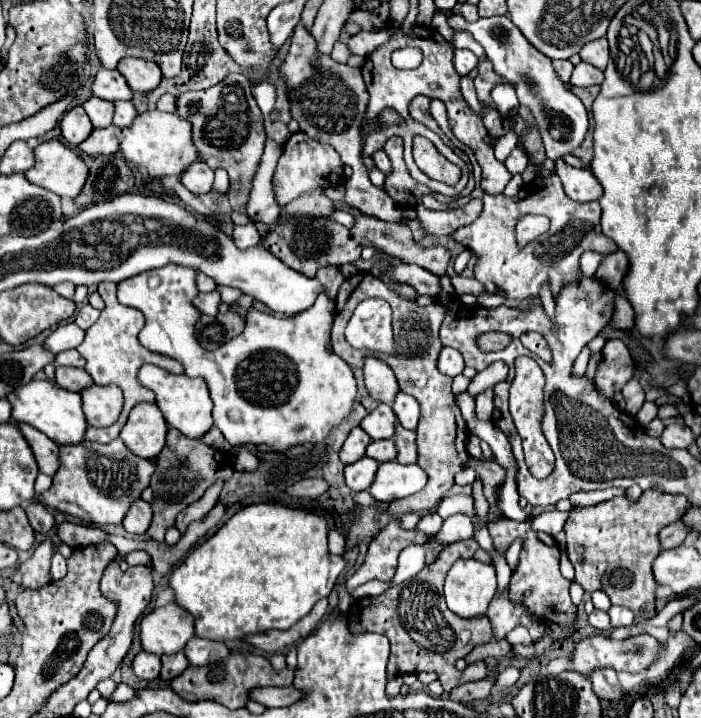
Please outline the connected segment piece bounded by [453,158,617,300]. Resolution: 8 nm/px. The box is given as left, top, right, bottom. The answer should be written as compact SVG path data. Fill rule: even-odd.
M471 160L473 174L477 180L475 190L469 198L481 198L485 208L481 216L475 220L475 224L467 228L459 228L459 232L453 234L457 242L461 242L465 248L471 248L477 254L475 264L475 278L489 290L497 290L501 296L511 300L539 300L539 286L549 280L553 294L559 290L559 284L567 284L567 280L579 280L579 256L583 250L593 250L603 255L617 250L615 242L607 238L601 232L601 206L597 202L579 204L565 196L559 176L549 178L535 178L529 184L523 184L519 194L513 198L507 198L503 194L491 196L485 194L479 186L481 168L477 160ZM525 214L543 214L551 220L551 228L547 234L537 236L533 242L529 242L525 248L517 246L515 236L515 224L519 216Z

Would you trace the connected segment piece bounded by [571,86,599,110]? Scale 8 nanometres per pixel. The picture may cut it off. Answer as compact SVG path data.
M571 86L571 92L581 98L581 102L585 104L587 110L591 110L591 104L593 104L593 100L595 100L597 94L599 94L599 86L589 86L589 88L573 88L573 86Z

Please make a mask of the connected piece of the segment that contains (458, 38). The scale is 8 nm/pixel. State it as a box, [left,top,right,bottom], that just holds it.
[455,32,485,58]

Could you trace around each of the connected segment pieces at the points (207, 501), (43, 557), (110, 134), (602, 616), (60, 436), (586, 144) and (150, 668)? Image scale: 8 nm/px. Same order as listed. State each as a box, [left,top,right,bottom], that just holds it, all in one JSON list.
[[175,480,225,532],[11,540,55,588],[79,126,121,156],[589,610,611,630],[7,380,87,446],[573,130,591,168],[133,650,161,682]]

